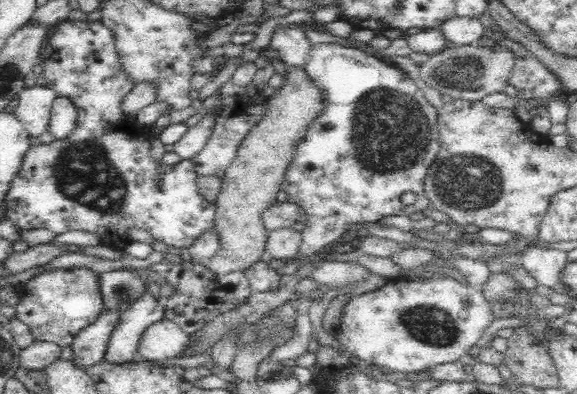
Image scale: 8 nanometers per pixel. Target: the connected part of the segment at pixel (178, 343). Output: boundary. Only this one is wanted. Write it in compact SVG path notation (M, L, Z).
M159 320L153 323L140 337L139 353L148 361L165 361L186 356L192 345L191 334L173 324L173 321Z

